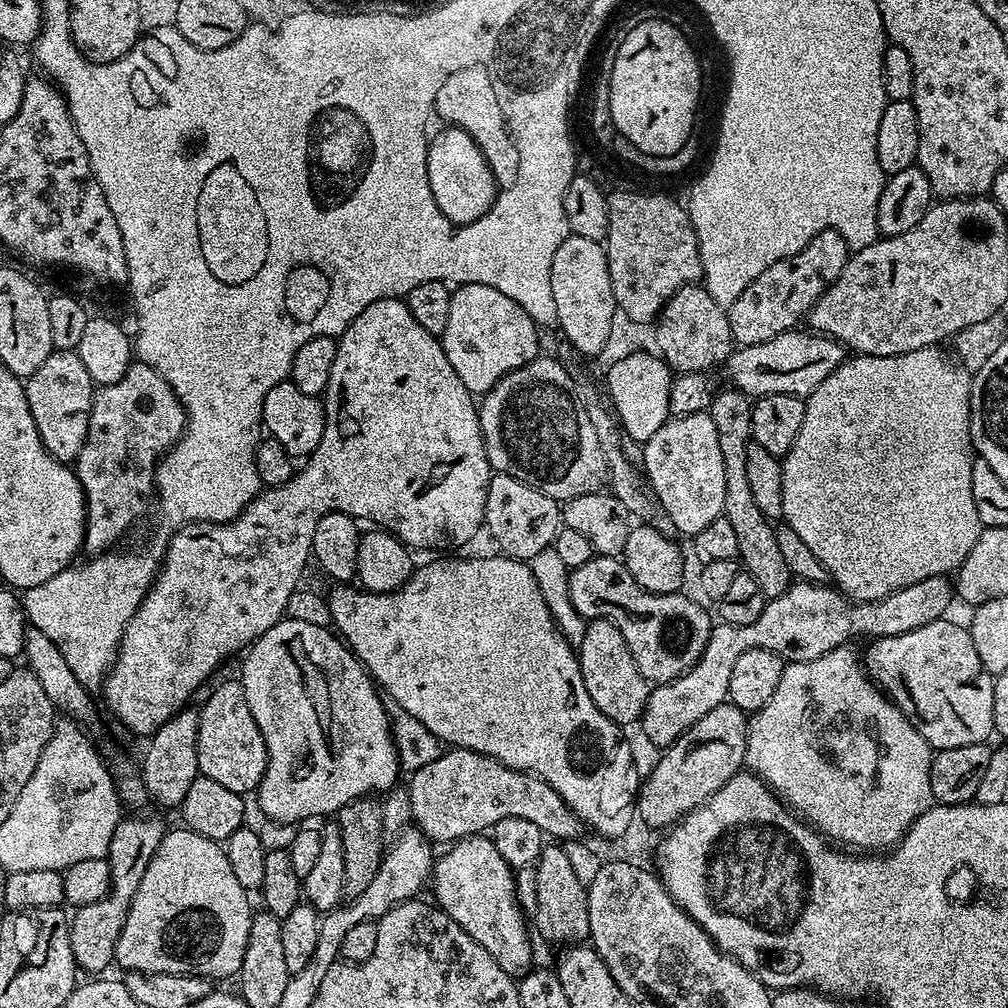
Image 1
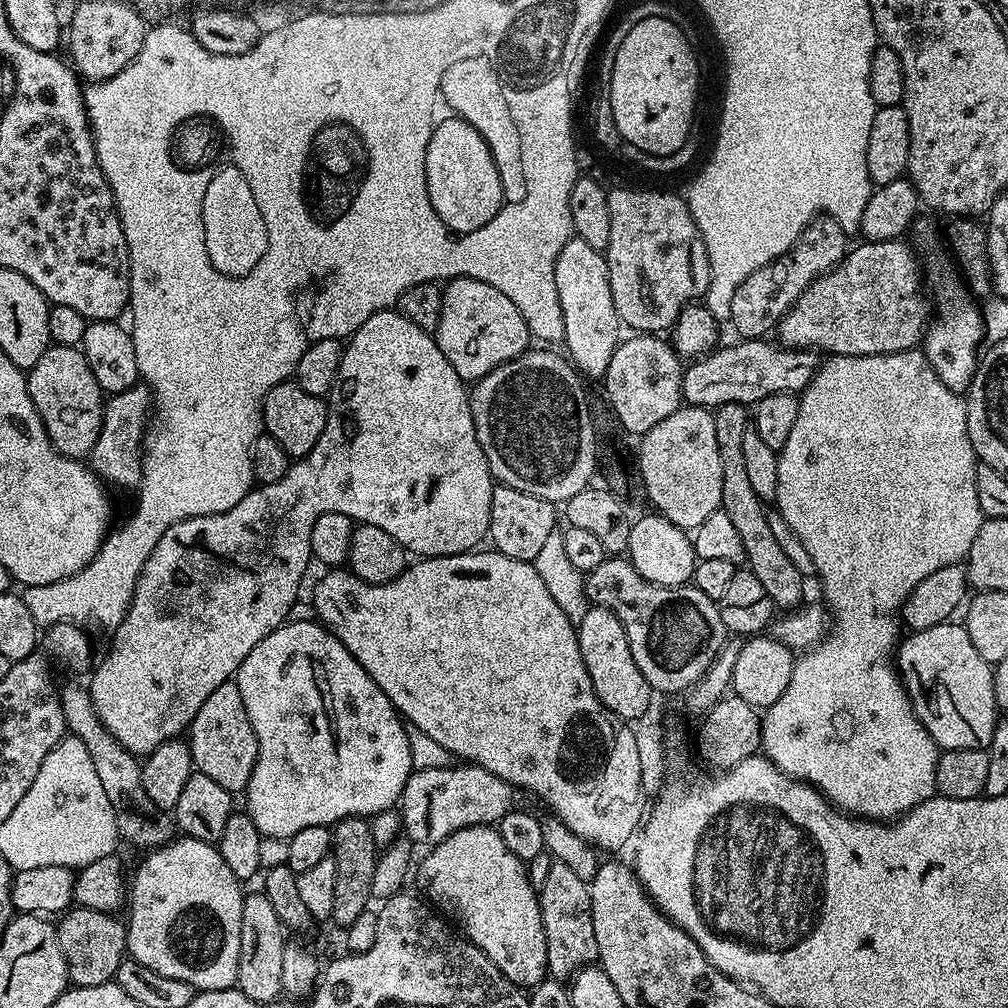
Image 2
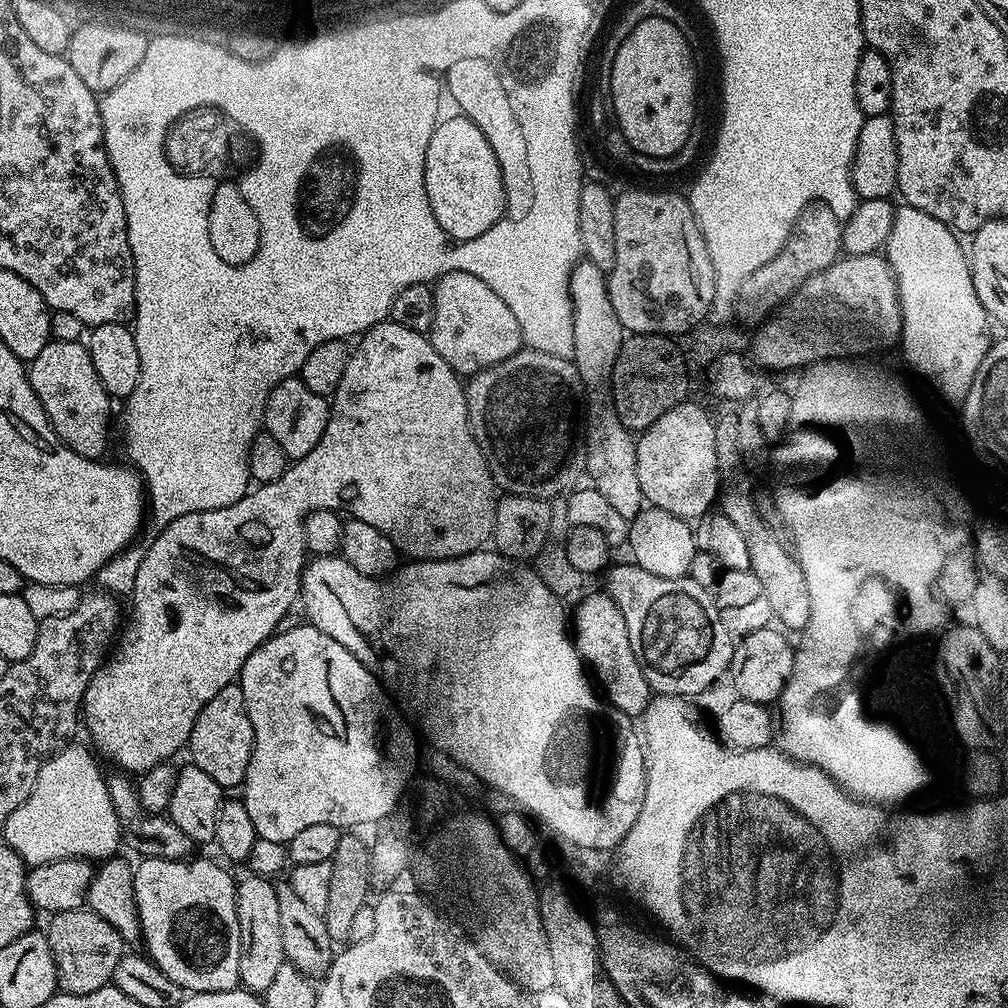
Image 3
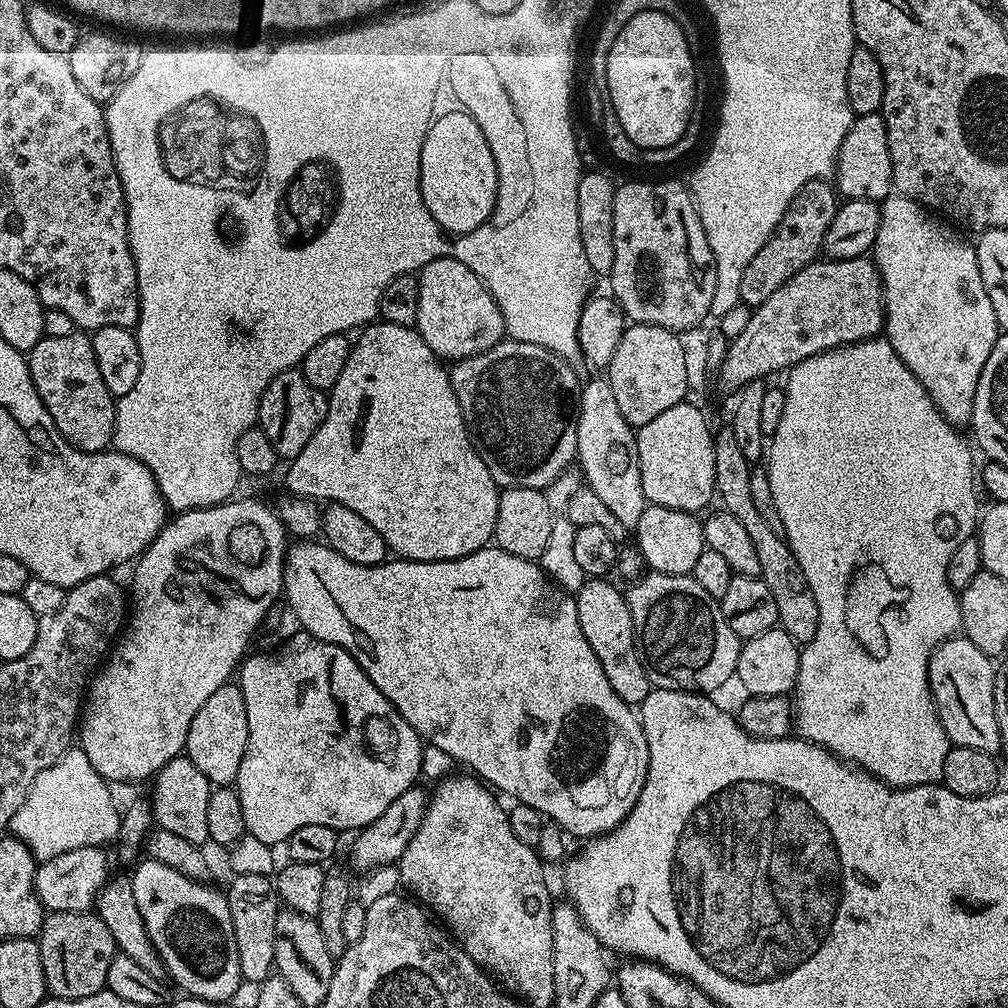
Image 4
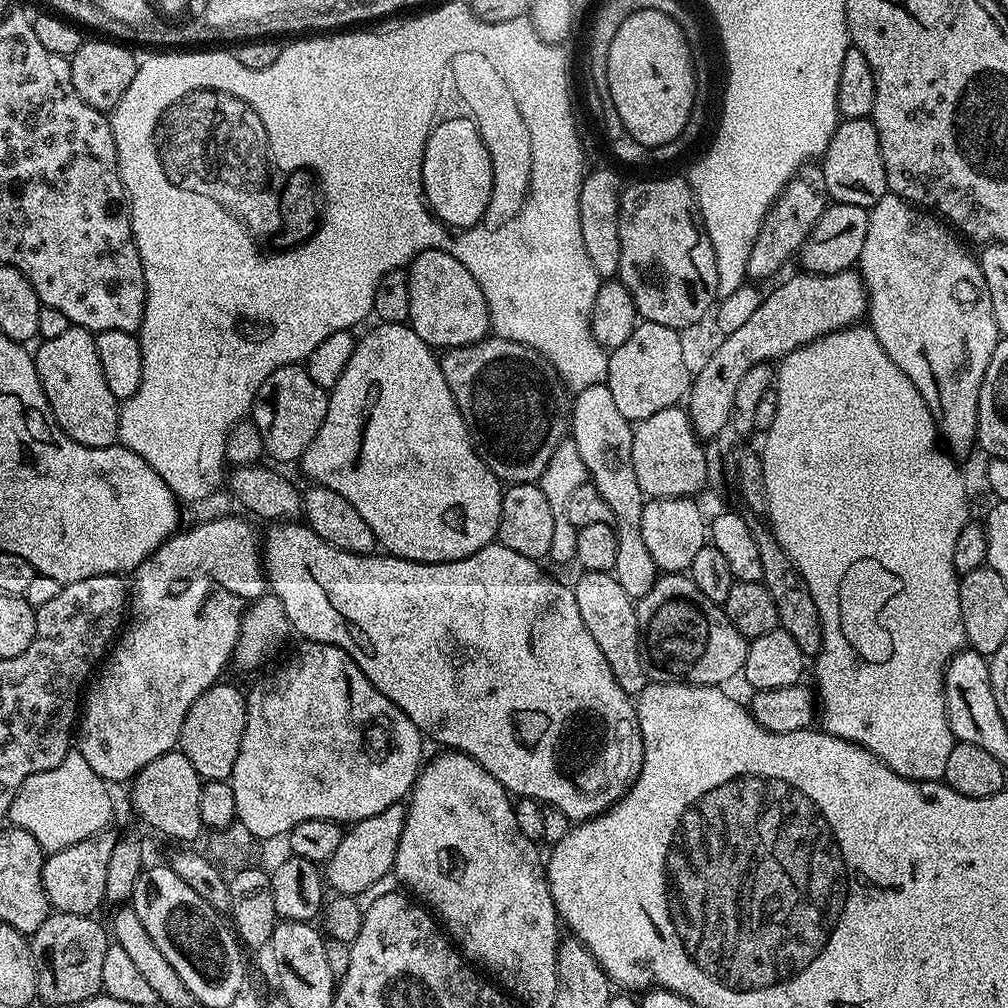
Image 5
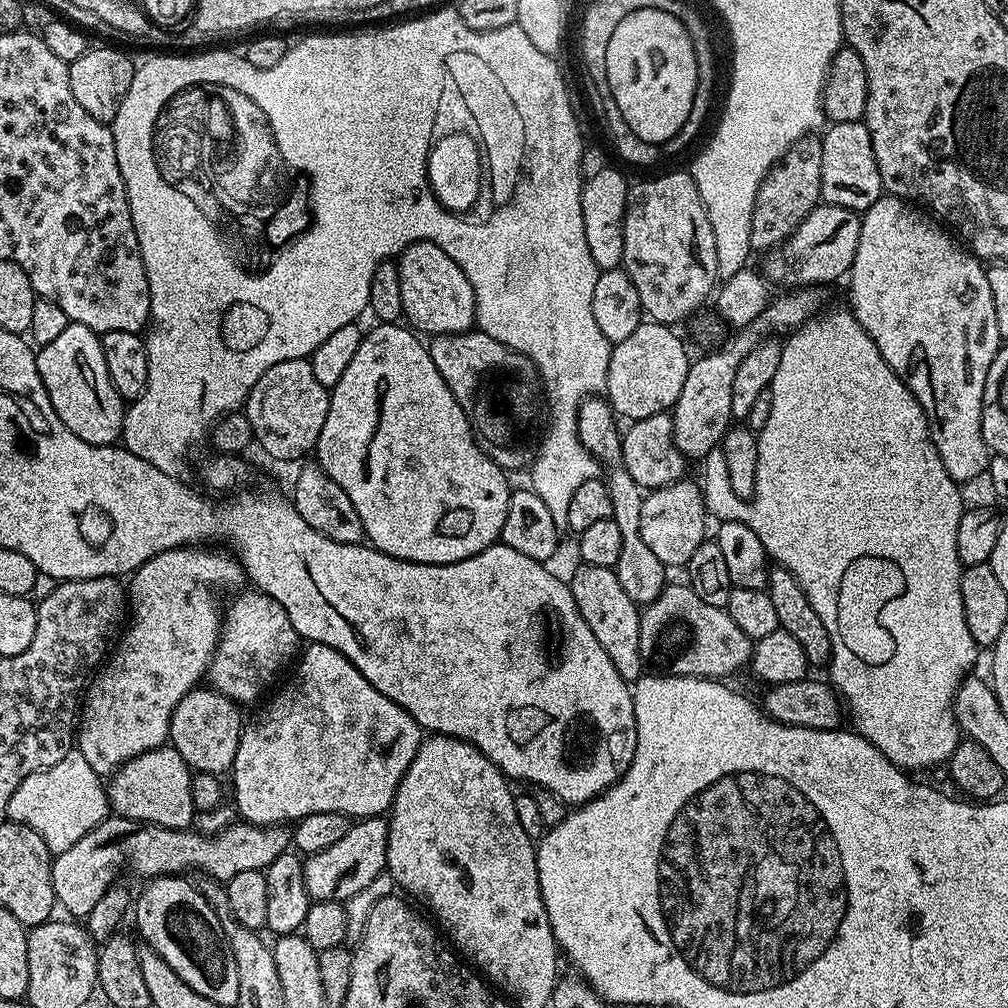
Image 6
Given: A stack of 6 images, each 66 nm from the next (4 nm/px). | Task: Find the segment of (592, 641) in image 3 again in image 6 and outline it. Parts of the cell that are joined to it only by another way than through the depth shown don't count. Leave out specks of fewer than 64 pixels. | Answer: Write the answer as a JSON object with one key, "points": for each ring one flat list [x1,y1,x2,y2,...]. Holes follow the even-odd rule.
{"points":[[581,563,579,567,572,580,570,579,574,602,586,626,590,626,594,638,598,638,602,650,610,654,614,670,618,670,624,680,634,682,646,672,646,661,639,648,641,609,634,602,630,602,626,590,622,590,622,582,618,582,615,568,590,566,586,563]]}

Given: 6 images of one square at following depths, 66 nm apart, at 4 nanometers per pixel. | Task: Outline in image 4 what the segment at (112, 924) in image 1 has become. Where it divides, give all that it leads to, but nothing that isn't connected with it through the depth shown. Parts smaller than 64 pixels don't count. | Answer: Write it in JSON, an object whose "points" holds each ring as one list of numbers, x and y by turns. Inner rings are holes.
{"points":[[95,911,48,912,38,937,42,954,42,972,46,974,46,986,57,1000,90,998,90,994,105,991,106,973,110,962,118,954,114,934]]}

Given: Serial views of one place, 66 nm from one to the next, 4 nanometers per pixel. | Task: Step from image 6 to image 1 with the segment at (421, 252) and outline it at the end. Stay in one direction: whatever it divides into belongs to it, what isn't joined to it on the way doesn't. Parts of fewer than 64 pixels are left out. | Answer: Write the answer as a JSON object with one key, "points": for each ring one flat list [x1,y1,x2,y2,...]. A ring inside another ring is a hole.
{"points":[[462,284,450,298,450,315,444,335,439,337,454,374,462,378,462,386,473,394,489,392,506,374,526,366,541,355,538,325,502,290,481,284]]}

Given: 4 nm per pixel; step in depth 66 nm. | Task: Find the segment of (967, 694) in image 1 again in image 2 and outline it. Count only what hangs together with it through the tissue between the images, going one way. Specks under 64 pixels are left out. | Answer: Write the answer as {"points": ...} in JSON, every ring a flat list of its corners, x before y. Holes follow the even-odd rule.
{"points":[[945,622,938,626,930,626,921,632,912,632,901,639,898,651,894,656,894,664,908,696,912,699,912,709,916,717,924,723,924,728,934,738,936,747,941,750,950,748,984,748,992,741,992,735,998,725,998,709,994,682,992,681,993,665,988,664,974,650,974,642,970,642,970,634,960,622]]}

